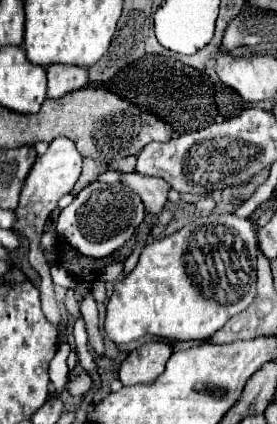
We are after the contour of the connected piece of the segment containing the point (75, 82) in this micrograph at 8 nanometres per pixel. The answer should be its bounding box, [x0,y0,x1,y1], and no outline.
[48,65,88,99]

